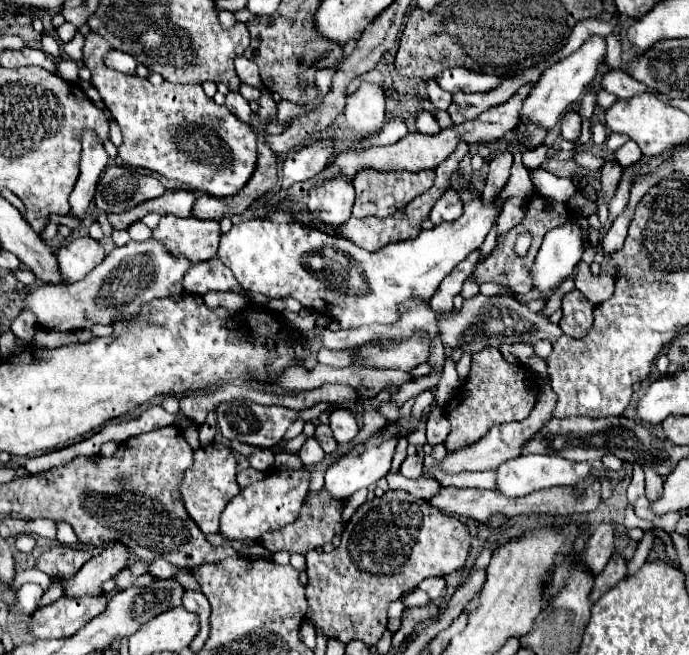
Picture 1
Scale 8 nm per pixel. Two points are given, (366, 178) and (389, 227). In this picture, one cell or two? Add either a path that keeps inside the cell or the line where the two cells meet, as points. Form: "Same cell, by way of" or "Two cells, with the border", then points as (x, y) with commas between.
Two cells, with the border (352, 216), (356, 218), (370, 216), (385, 218), (392, 215), (407, 203), (413, 202), (413, 199), (431, 189), (436, 177), (435, 170)

